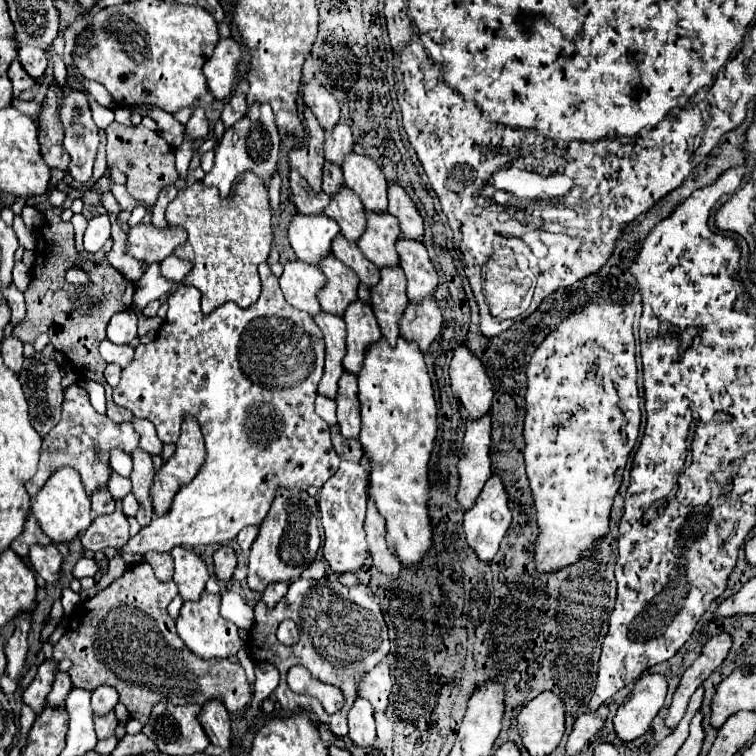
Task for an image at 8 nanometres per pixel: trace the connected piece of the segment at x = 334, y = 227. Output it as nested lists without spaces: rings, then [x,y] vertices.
[[[295,213],[291,223],[289,223],[289,243],[295,251],[295,255],[307,263],[317,263],[321,261],[323,255],[331,253],[331,241],[335,239],[335,235],[339,233],[339,225],[329,219],[327,215],[319,213],[319,215],[303,215],[303,213]]]

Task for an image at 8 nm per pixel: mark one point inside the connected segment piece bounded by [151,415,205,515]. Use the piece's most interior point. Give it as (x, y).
(189, 454)

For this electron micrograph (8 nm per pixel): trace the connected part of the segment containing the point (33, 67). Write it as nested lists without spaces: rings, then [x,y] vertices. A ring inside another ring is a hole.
[[[21,47],[17,59],[23,65],[23,69],[37,81],[43,77],[43,73],[47,69],[47,63],[49,63],[47,55],[37,47]]]

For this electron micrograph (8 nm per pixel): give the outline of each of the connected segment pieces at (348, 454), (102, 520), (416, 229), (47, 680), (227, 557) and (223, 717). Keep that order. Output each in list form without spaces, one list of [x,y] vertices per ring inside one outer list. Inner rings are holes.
[[[339,425],[331,427],[331,441],[333,441],[333,447],[335,447],[339,459],[353,461],[353,463],[361,461],[361,455],[363,455],[361,443],[357,439],[345,439],[339,431]]]
[[[111,513],[111,515],[97,517],[91,523],[91,527],[81,537],[81,547],[97,553],[105,547],[124,545],[129,538],[127,517],[123,517],[123,513]]]
[[[389,183],[389,207],[387,211],[397,217],[401,235],[407,239],[419,239],[423,235],[423,219],[413,203],[413,199],[405,193],[405,189],[397,183]]]
[[[45,661],[43,665],[39,665],[39,671],[33,679],[33,683],[23,691],[23,703],[29,705],[35,715],[39,715],[43,709],[45,709],[45,703],[47,703],[47,693],[51,691],[51,685],[53,685],[53,677],[57,673],[55,669],[55,661]]]
[[[223,545],[213,553],[213,563],[215,563],[215,575],[221,581],[229,581],[235,567],[237,567],[237,555],[233,551],[233,547]]]
[[[213,699],[211,703],[205,703],[199,713],[199,723],[203,725],[209,741],[221,749],[229,749],[231,745],[231,723],[227,709],[219,699]]]

